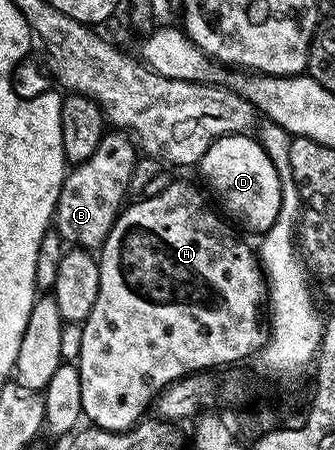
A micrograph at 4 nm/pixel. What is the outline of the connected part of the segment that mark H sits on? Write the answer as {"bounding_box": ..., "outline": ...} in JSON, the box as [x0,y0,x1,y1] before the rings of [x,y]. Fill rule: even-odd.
{"bounding_box":[77,182,269,434],"outline":[[[175,182],[172,186],[164,188],[160,194],[152,198],[140,197],[135,203],[124,205],[115,218],[109,236],[103,241],[98,251],[97,259],[100,270],[100,287],[97,288],[96,303],[92,311],[81,325],[81,350],[77,367],[81,380],[81,408],[82,417],[92,426],[99,426],[102,430],[112,430],[118,434],[131,430],[152,409],[155,398],[167,386],[188,374],[199,371],[210,371],[212,368],[223,368],[226,362],[239,362],[251,353],[262,351],[268,337],[265,329],[265,303],[269,298],[267,280],[263,267],[257,257],[253,246],[242,242],[213,211],[207,207],[207,202],[191,186],[183,182]]]}

